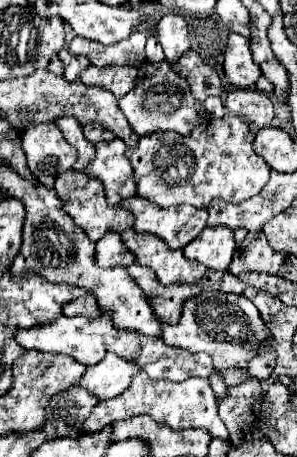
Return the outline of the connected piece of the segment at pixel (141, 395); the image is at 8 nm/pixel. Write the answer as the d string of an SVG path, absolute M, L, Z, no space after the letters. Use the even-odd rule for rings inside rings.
M138 372L134 376L130 388L126 388L126 392L122 392L120 396L100 402L98 408L94 408L94 412L90 412L90 416L86 418L86 432L98 432L104 426L114 424L116 420L134 418L134 416L142 416L142 414L146 414L152 420L156 420L158 424L166 424L174 430L206 428L212 438L228 440L228 428L224 426L224 422L218 416L218 402L214 400L208 380L202 380L202 378L190 378L184 382L150 380L150 376L146 376L146 372Z

